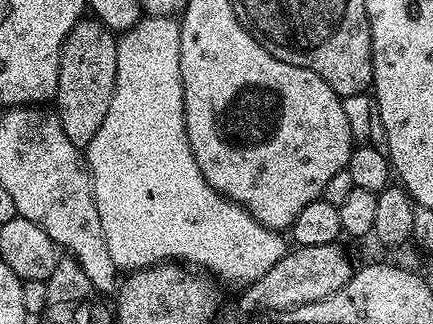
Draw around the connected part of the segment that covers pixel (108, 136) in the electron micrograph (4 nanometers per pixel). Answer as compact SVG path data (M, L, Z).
M145 16L140 22L131 27L118 39L117 48L117 76L115 77L115 91L109 104L109 112L105 112L105 120L101 128L97 128L97 136L85 147L85 161L91 172L91 185L95 192L97 204L97 216L101 216L101 232L105 232L105 244L109 244L109 256L113 256L113 264L123 272L132 270L144 270L146 266L158 266L172 260L186 264L191 268L198 268L208 275L214 276L220 283L236 282L239 288L246 288L256 282L277 260L281 260L287 253L289 246L284 235L278 230L265 228L256 220L244 206L231 202L224 194L216 192L201 176L201 168L197 168L197 160L191 151L191 145L187 139L185 128L185 116L183 115L183 81L181 80L181 68L179 67L179 53L181 52L181 32L179 22L174 17L150 17Z

